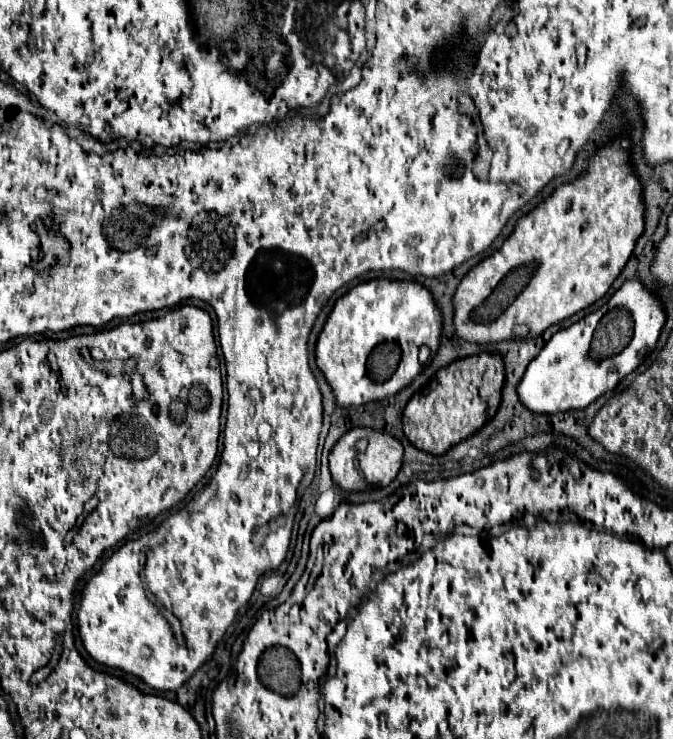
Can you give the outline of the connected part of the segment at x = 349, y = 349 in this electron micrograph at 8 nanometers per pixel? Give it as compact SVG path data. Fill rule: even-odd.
M378 278L378 280L370 280L370 282L364 282L364 284L358 284L358 286L354 286L354 288L352 288L350 292L346 292L346 294L344 294L344 296L342 296L342 298L340 298L340 300L336 302L336 306L332 308L332 312L330 312L330 316L328 316L328 320L326 320L326 324L324 324L324 328L322 328L322 332L320 332L320 336L318 336L318 342L316 342L316 364L318 364L318 368L322 370L322 374L326 376L326 380L328 380L328 384L332 386L332 390L336 392L336 398L338 398L338 402L340 402L340 406L362 406L362 404L368 404L368 402L374 402L374 400L382 400L382 398L388 398L388 396L394 396L396 392L400 392L402 388L406 388L406 386L408 386L408 384L410 384L410 382L412 382L412 380L414 380L414 378L416 378L416 376L418 376L418 374L422 372L422 368L424 368L424 366L420 364L420 360L418 360L418 352L420 352L420 348L428 344L428 348L432 350L432 356L434 356L434 354L438 352L438 346L440 346L440 336L442 336L442 328L444 328L444 318L442 318L442 312L440 312L440 308L438 308L438 304L436 304L436 300L434 300L434 296L432 296L432 294L430 294L430 292L428 292L428 290L426 290L424 286L420 286L420 284L416 284L416 282L404 282L404 280L388 280L388 278ZM388 340L394 340L394 342L398 342L398 346L402 348L402 360L398 360L398 364L396 364L396 366L388 366L388 364L386 364L388 360L386 360L386 358L382 358L382 356L378 356L378 358L376 358L376 356L372 356L372 354L374 354L374 350L378 350L378 346L384 346L384 344L386 344ZM364 370L368 370L368 376L370 376L372 380L370 380L370 378L368 378L368 380L364 380Z

